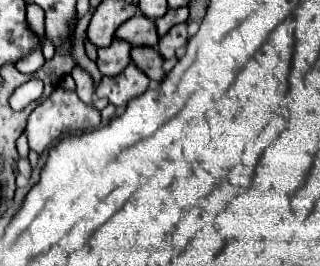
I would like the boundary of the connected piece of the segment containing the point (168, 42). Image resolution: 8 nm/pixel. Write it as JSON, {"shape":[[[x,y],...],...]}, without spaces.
{"shape":[[[186,22],[184,24],[176,24],[172,26],[172,30],[168,30],[168,34],[164,34],[158,42],[158,52],[164,58],[172,58],[176,54],[178,48],[186,46],[188,42],[188,34],[186,34]]]}

